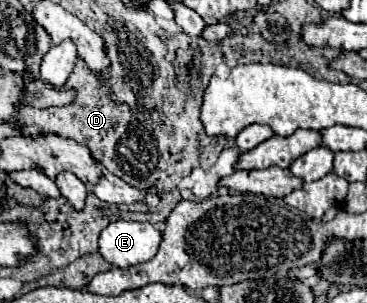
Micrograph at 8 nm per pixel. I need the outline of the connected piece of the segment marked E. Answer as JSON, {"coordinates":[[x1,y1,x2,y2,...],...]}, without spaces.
{"coordinates":[[116,220,100,232,98,250,108,264,130,268,150,260,158,252,158,240,162,240,162,232,148,222]]}

